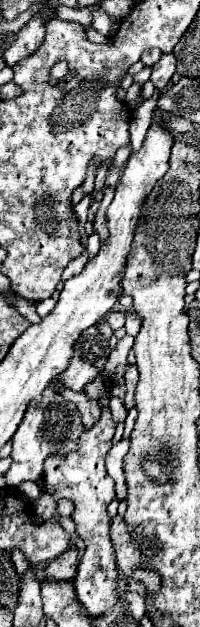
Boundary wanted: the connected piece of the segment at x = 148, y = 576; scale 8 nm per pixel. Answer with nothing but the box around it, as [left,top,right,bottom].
[126,570,160,592]

